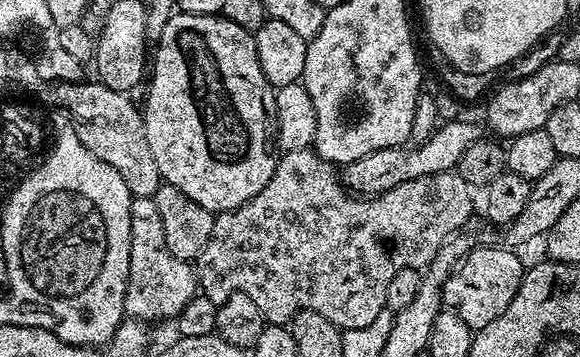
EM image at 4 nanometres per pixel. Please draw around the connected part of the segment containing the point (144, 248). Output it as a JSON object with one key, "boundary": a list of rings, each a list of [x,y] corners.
{"boundary":[[[137,196],[132,199],[129,210],[131,219],[131,245],[129,246],[129,282],[125,286],[124,313],[132,320],[174,321],[175,317],[185,310],[185,302],[189,302],[197,294],[197,277],[194,267],[181,258],[173,258],[169,254],[169,246],[165,246],[165,229],[161,226],[161,213],[157,211],[154,196]]]}

